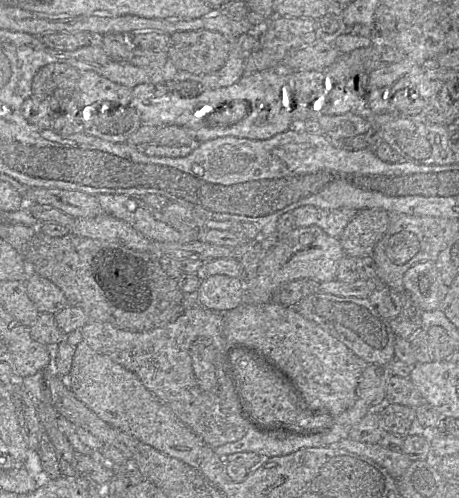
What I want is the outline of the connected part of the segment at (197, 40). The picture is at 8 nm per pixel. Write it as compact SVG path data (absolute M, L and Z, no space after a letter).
M205 29L179 31L170 35L168 58L181 70L208 74L221 69L228 59L229 38Z

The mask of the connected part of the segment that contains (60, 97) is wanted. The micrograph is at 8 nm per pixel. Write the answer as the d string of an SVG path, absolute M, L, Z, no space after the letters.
M64 62L41 67L33 77L32 95L23 102L20 113L39 128L52 128L53 120L65 112L79 75L79 70Z

